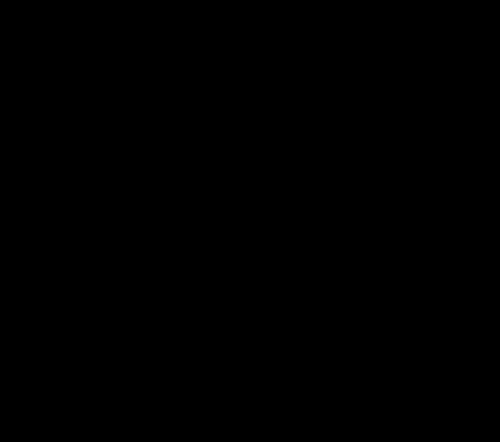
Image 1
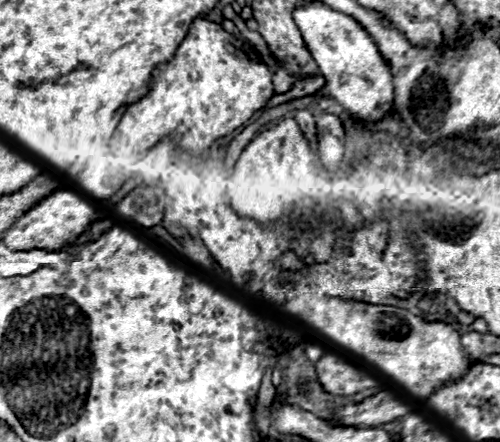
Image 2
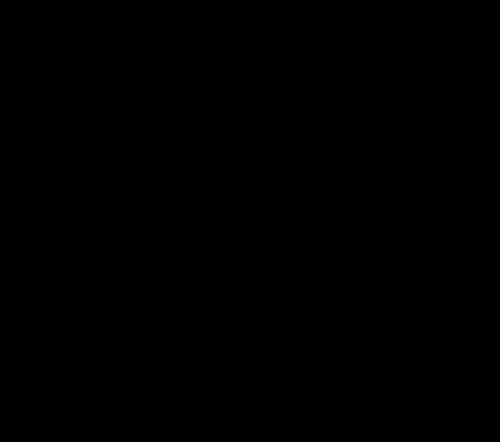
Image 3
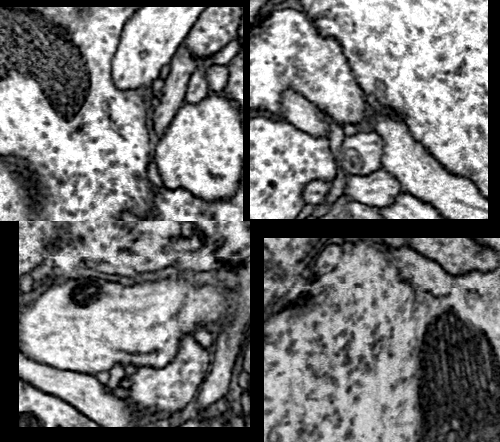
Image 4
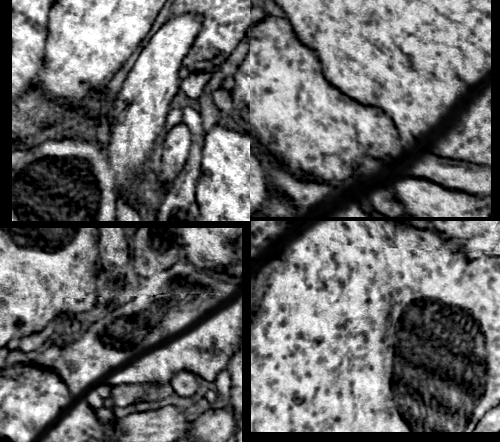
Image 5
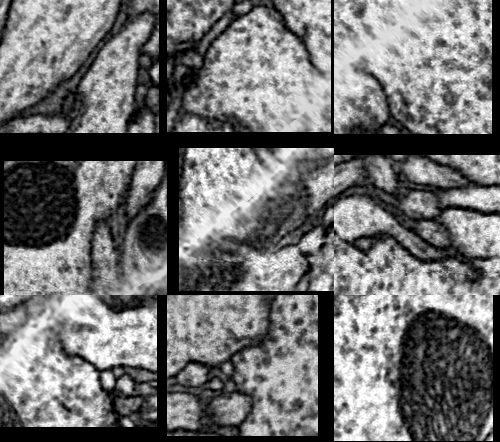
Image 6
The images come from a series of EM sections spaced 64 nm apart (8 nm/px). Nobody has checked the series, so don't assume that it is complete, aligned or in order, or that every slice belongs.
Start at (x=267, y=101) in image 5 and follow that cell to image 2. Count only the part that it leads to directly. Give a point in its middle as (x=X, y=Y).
(x=215, y=82)

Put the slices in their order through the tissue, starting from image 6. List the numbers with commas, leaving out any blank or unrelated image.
6, 5, 2, 4

